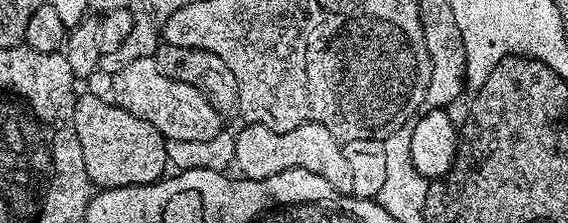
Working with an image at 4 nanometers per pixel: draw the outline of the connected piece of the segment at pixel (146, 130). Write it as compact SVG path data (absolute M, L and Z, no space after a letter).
M85 92L75 104L75 136L79 136L79 148L83 148L83 164L87 164L87 176L94 187L101 190L150 186L161 181L170 165L165 147L166 139L147 120L131 116L116 102L99 100Z

